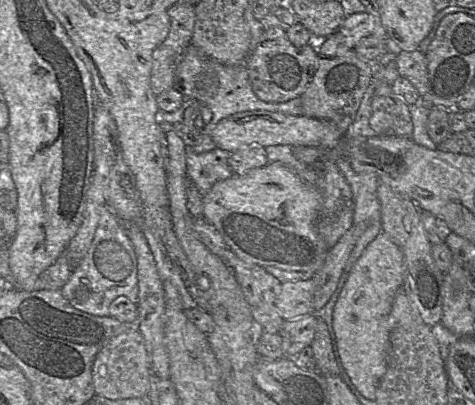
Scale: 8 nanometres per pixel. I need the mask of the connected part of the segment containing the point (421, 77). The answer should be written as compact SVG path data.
M419 51L399 52L395 65L400 77L406 78L421 95L428 91L427 60Z

